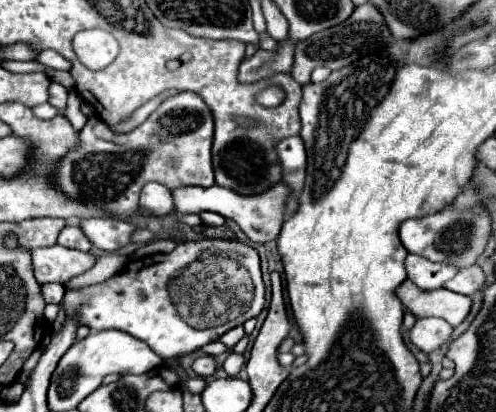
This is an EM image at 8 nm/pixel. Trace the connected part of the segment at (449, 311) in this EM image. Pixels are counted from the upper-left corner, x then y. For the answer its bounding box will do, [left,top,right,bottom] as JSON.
[397,280,471,326]

